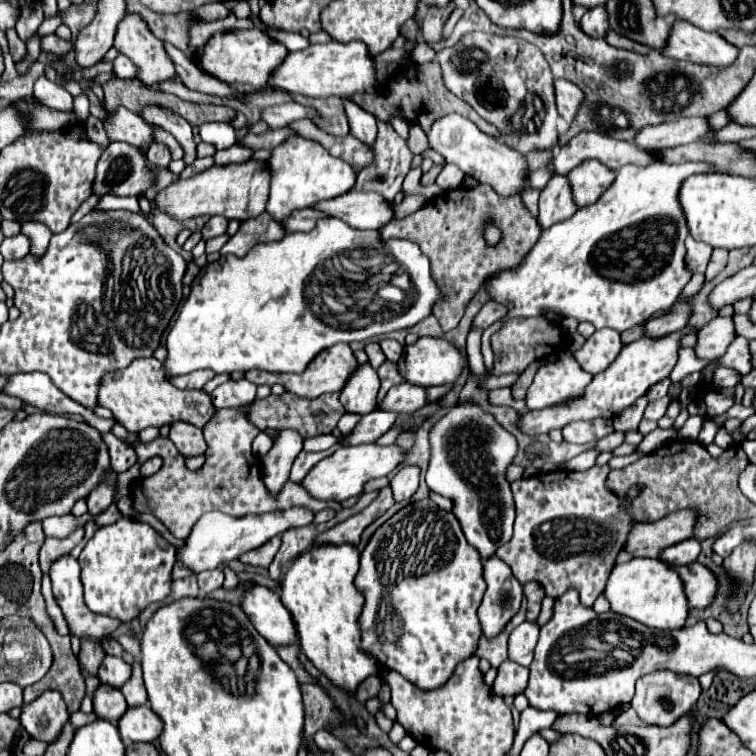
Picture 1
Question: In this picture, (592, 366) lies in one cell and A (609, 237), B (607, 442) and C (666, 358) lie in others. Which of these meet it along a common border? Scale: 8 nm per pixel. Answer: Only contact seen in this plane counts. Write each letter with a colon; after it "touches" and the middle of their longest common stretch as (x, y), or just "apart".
A: touches (610, 328)
B: apart
C: touches (610, 363)

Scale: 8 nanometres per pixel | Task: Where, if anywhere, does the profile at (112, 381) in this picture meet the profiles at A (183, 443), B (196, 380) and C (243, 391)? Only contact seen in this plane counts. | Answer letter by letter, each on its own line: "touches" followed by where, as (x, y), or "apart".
A: touches (188, 422)
B: touches (183, 388)
C: touches (211, 402)

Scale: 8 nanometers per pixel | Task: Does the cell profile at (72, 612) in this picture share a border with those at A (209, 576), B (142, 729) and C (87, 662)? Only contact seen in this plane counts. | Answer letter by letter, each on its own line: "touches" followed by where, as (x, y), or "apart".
A: apart
B: apart
C: touches (92, 640)

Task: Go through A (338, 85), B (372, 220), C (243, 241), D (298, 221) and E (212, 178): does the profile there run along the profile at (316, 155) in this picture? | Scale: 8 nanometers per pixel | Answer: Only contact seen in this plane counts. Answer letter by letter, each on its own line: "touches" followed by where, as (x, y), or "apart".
A: apart
B: touches (332, 197)
C: touches (271, 216)
D: touches (296, 209)
E: touches (269, 184)

